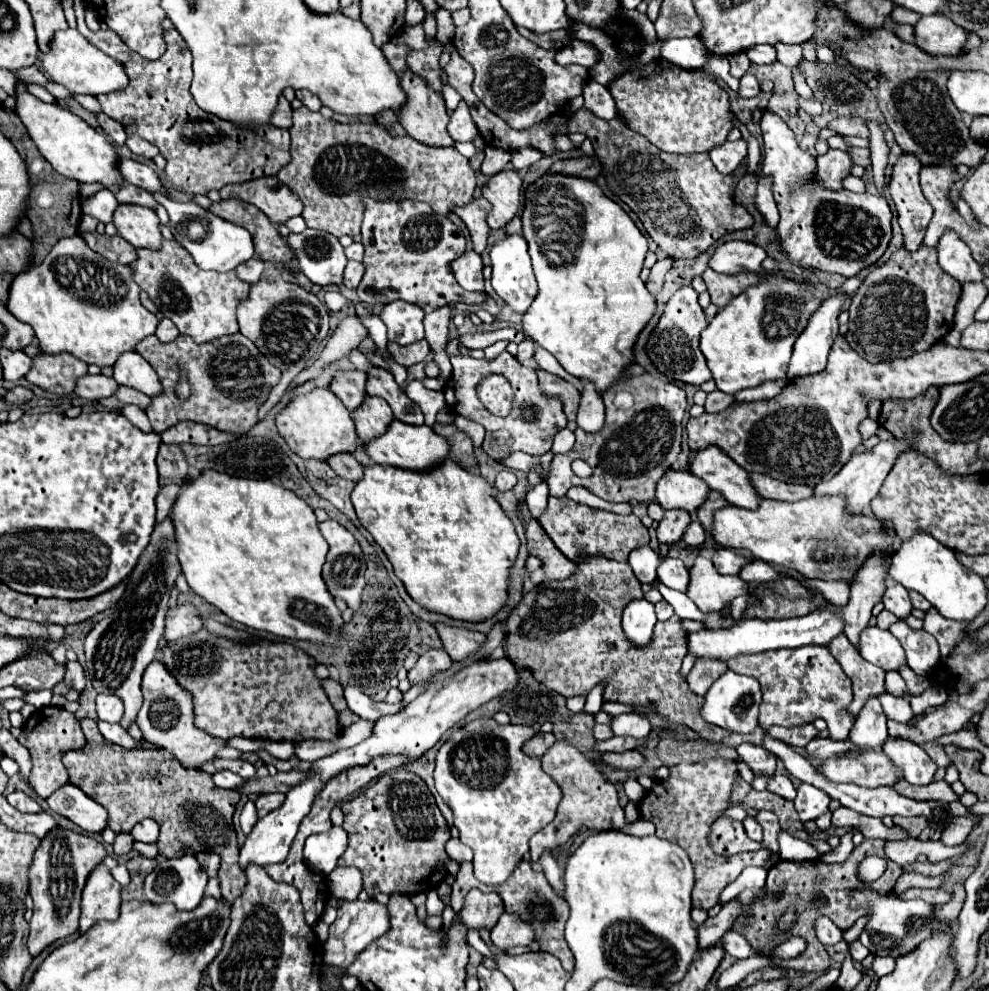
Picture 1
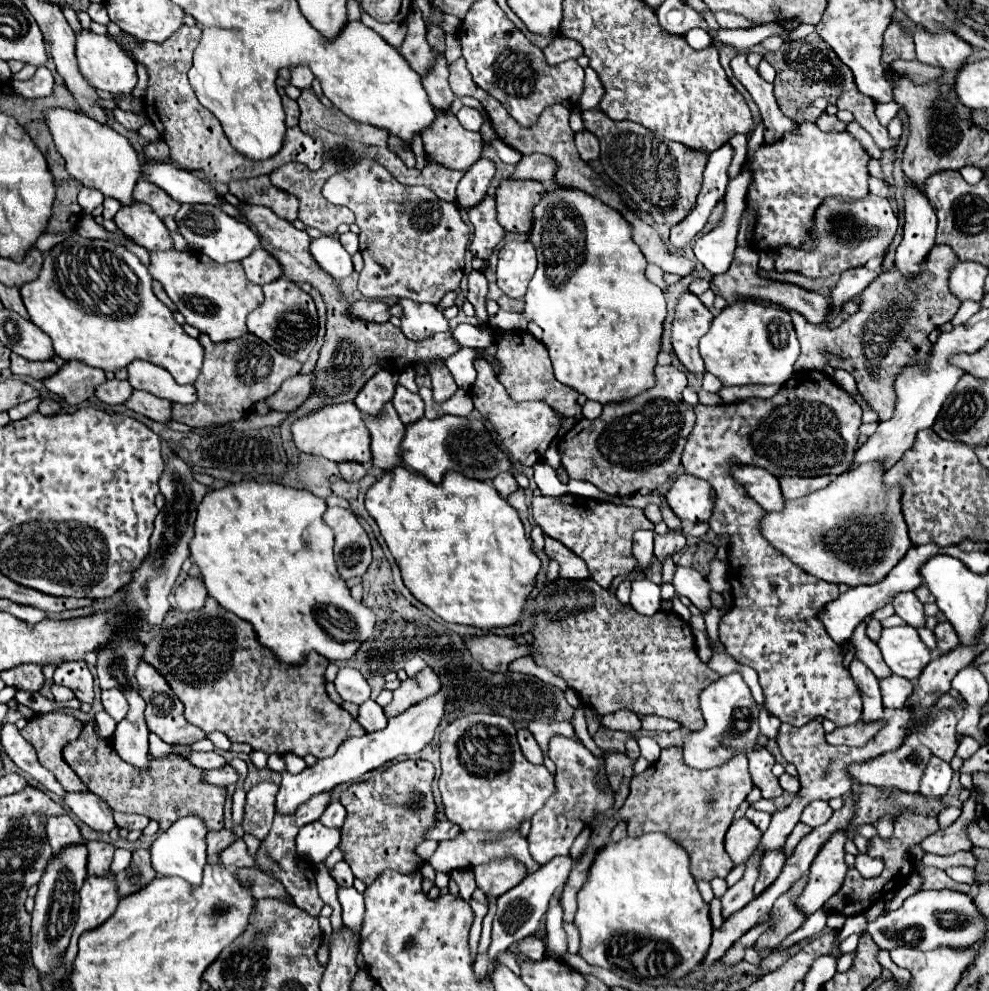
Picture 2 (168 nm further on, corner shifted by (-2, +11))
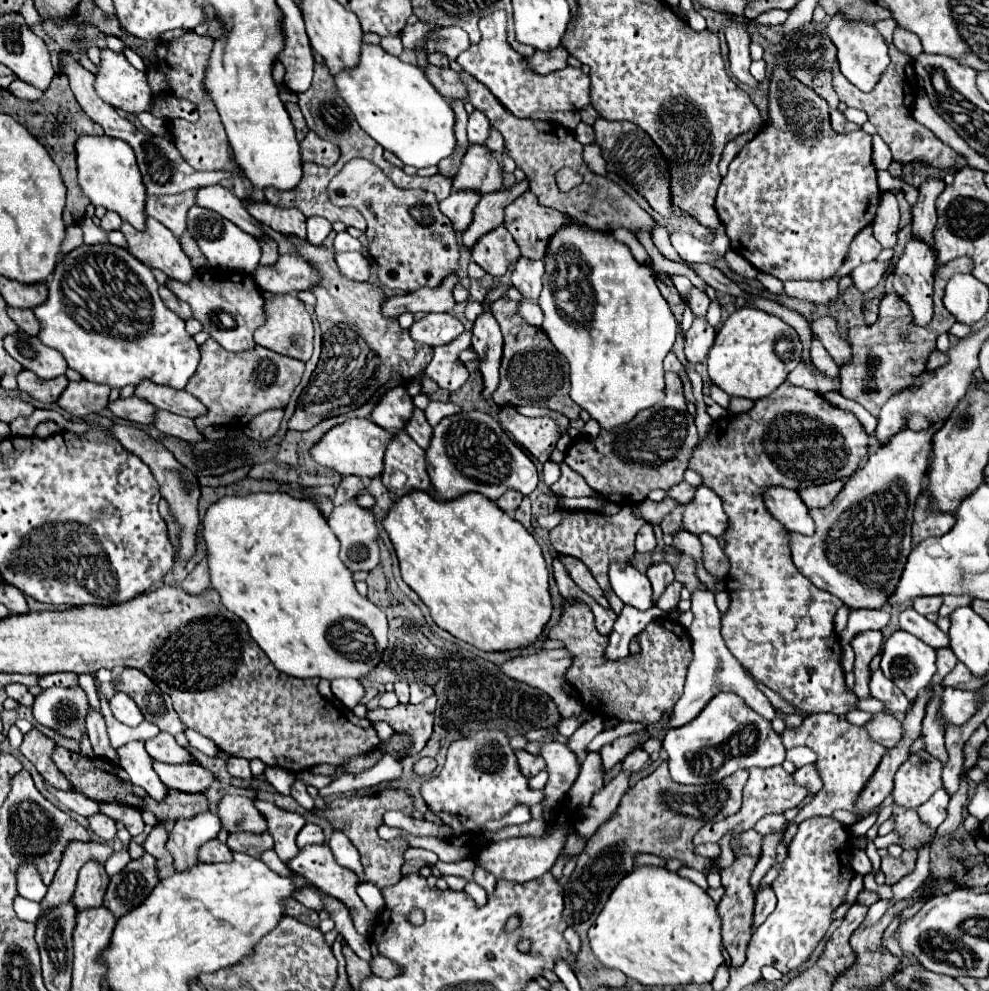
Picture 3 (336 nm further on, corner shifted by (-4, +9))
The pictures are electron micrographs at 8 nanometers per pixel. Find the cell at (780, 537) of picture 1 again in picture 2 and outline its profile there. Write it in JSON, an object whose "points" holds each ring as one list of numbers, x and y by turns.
{"points":[[867,462,859,468,851,468,839,474,823,490,817,490,797,500,787,500,781,512,765,514,765,518,761,520,763,536,807,574,821,578,825,582,847,584,849,588,881,582,899,564,903,554,911,548,907,524,899,506,899,486,885,490,883,474,885,470,879,470,879,466,875,466,873,462]]}

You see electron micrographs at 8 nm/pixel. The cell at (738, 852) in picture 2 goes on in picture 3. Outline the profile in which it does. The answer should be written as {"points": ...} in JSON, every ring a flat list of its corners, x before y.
{"points":[[755,830,743,832,741,834,741,844,745,846,745,856,735,856,733,864,725,870,721,870,721,880,725,886,725,896,719,902,719,916,721,916,721,934,723,934,723,944,731,956,731,966,743,964,745,962,745,950,751,940,751,928,753,928,753,904,755,898,751,898,751,888,749,888,749,876,753,870,753,864,757,862,757,852,761,852,761,834]]}

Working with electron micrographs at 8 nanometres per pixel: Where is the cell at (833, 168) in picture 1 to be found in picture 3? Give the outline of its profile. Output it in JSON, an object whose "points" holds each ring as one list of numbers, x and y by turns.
{"points":[[775,68,769,86,769,120,765,128,743,146,721,180,715,210,727,228,731,248,757,270,779,280,825,280,843,264,853,236,873,222,881,190,871,162,871,136,863,130,837,134,829,126,827,102,793,80,785,68]]}

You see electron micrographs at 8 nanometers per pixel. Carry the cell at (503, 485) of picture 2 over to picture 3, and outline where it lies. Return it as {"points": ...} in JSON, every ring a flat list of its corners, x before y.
{"points":[[509,488,501,498,497,498,497,506,503,508,505,512,511,512,511,510,515,510,515,508,521,504,521,498,523,498,521,492]]}

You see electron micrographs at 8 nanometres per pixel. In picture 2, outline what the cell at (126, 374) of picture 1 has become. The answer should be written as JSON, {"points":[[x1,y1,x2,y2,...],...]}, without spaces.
{"points":[[135,360,127,370,129,370,129,384,135,390,147,390,157,398,169,400,173,404,193,404,197,400,197,392,193,386,177,384,167,370,151,362]]}

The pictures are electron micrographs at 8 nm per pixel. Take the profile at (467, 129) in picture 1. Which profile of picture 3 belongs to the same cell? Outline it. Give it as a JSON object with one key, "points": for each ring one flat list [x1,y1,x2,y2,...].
{"points":[[475,110,473,114,469,114,469,122,467,122,467,136,469,142,473,144,483,144,485,138,489,134,489,120,483,112]]}

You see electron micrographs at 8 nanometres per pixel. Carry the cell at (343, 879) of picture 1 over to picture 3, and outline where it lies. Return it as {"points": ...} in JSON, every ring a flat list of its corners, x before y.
{"points":[[309,846,309,848,303,848,303,850,289,862,289,868,291,868,293,872,301,874,307,882,311,882,313,886,317,886,317,888,323,890,325,894,343,900,343,902,347,904,347,908,351,908,351,916,353,916,353,924,355,924,357,932,363,934,363,936,369,936,371,924,373,924,375,916,365,908,365,904,361,902,361,898,359,898,357,892,355,892,355,888,357,888,357,884,359,884,359,878,357,878,357,874,355,874,353,870,347,870,347,868,339,866,327,846]]}

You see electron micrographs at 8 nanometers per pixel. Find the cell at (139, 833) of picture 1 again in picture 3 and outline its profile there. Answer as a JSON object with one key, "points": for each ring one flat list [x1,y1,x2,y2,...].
{"points":[[101,804,99,812,107,814,113,820,119,820,125,824,125,828,129,830,129,834,135,838,143,832,145,824,141,818,141,812,137,808,129,808,129,806,119,806,119,804]]}

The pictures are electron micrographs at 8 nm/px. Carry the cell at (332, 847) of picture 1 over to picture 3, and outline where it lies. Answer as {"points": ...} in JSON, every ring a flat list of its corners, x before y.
{"points":[[307,824,297,834,297,846,299,848,311,846,311,844,323,844,323,842,325,842,325,834,323,834,323,830,317,824]]}

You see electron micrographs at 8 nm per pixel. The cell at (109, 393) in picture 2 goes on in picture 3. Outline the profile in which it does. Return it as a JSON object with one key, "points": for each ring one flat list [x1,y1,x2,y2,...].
{"points":[[131,396,131,398,117,398,115,402,109,402,107,406,115,416,131,420,131,422,139,422,139,424,151,424,153,420,153,404]]}

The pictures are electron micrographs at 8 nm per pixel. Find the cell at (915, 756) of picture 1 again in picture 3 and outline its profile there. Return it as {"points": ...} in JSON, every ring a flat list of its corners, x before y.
{"points":[[943,786,925,804,921,804,917,812,923,822,927,822,931,828,937,828,947,816,947,804,949,804,949,792]]}

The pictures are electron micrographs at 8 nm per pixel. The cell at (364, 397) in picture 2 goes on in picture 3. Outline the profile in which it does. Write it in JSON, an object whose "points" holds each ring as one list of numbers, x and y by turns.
{"points":[[395,386,381,396,371,412,371,420,381,428,393,432,395,428,403,428,405,420,413,412,413,402,409,400,409,392,405,386]]}

